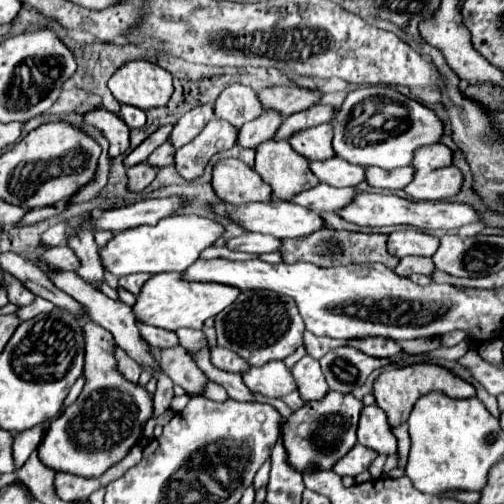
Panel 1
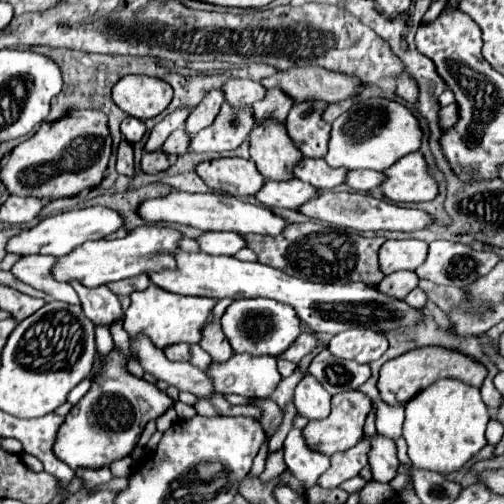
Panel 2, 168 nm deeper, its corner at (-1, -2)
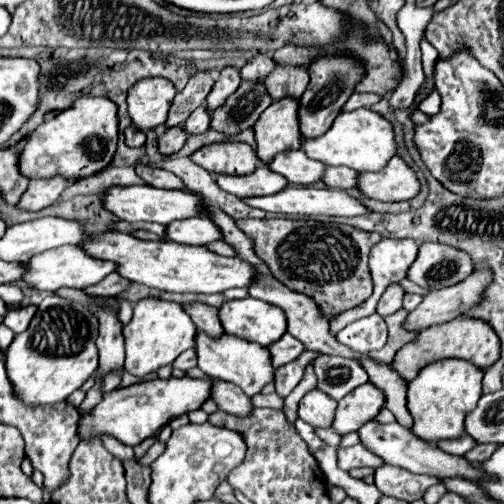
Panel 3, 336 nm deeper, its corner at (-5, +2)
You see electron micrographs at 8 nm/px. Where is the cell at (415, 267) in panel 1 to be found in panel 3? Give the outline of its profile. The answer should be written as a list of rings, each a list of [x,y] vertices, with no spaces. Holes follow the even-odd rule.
[[[391,284],[391,286],[383,292],[383,296],[381,296],[379,304],[377,304],[377,314],[385,318],[385,316],[389,316],[389,314],[397,312],[397,310],[401,308],[403,294],[405,294],[405,292],[403,292],[403,288],[401,288],[401,286]]]

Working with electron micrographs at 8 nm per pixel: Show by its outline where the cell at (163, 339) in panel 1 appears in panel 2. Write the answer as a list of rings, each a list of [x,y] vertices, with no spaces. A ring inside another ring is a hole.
[[[171,344],[171,346],[165,348],[163,352],[165,352],[165,356],[167,356],[169,360],[183,360],[183,362],[187,362],[189,356],[191,356],[187,344]]]

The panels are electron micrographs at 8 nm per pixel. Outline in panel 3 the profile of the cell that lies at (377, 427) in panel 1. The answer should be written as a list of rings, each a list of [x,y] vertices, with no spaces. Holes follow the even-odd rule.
[[[383,464],[375,470],[375,484],[385,496],[393,496],[397,500],[413,502],[417,498],[423,498],[429,486],[441,483],[441,478],[425,475],[413,474],[405,468],[397,468],[391,464]]]

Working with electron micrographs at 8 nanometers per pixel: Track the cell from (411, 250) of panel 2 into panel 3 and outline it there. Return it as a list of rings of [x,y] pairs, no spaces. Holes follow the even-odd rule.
[[[383,238],[381,242],[377,242],[369,254],[369,270],[371,270],[373,284],[375,284],[371,298],[365,304],[361,304],[359,308],[353,308],[353,310],[341,314],[339,320],[331,320],[331,332],[337,334],[343,326],[351,324],[353,320],[373,314],[385,288],[389,284],[395,284],[405,278],[409,266],[417,258],[417,252],[419,252],[419,244],[409,238],[405,238],[405,240]]]

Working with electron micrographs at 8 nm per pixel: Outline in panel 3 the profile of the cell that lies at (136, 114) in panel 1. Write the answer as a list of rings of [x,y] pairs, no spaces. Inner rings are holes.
[[[129,126],[129,128],[125,130],[125,144],[127,144],[129,148],[139,148],[139,146],[145,144],[145,134],[143,134],[141,130],[137,130],[135,126]]]

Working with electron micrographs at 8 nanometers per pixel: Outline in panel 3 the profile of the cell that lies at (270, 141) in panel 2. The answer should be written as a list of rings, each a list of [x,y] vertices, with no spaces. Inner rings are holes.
[[[281,98],[273,102],[255,122],[255,140],[257,140],[257,156],[263,164],[273,160],[277,152],[299,150],[303,136],[299,132],[297,120],[299,100]]]

